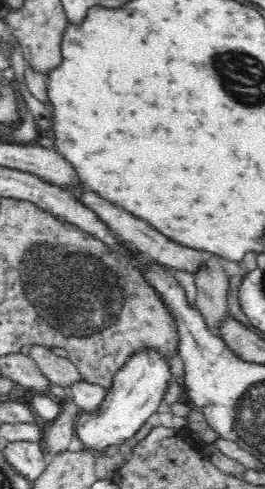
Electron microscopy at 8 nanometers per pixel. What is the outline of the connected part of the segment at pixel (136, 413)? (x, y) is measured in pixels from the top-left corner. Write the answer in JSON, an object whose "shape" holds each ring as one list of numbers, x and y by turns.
{"shape":[[148,350,146,353,134,355,114,375,113,383,109,387,110,391,106,394,102,405,96,411,90,411,90,413,80,412,75,420,75,430,84,450,97,451,100,455,103,455,109,447,114,447,114,445,121,447,127,440,145,429,149,420,155,419,158,406,164,397,164,393,166,393,166,387,168,387,170,379,169,363,159,353,160,351,155,353,154,350]]}

